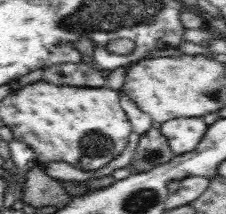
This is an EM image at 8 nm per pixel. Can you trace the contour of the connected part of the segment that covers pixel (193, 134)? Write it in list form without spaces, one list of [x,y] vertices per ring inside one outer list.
[[[200,115],[171,118],[161,123],[160,130],[168,137],[172,153],[194,150],[209,127]]]

